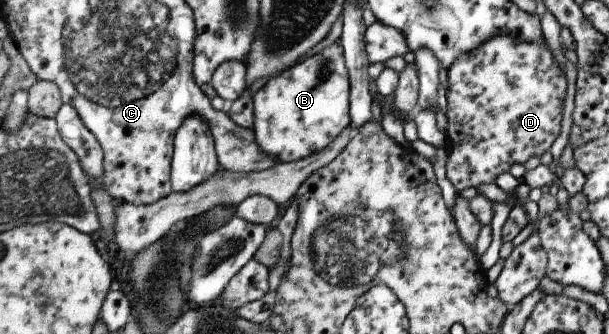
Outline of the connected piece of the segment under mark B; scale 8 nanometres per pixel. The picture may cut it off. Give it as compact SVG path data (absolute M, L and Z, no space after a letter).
M335 41L305 61L283 70L280 75L270 77L263 87L253 93L252 131L255 133L259 149L269 157L275 157L278 163L287 163L305 159L307 155L317 153L331 145L335 137L350 125L350 93L351 85L345 65L344 49L339 41Z

